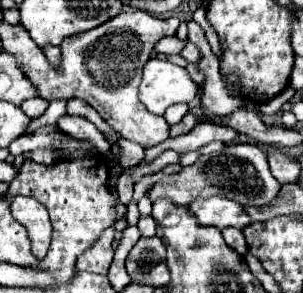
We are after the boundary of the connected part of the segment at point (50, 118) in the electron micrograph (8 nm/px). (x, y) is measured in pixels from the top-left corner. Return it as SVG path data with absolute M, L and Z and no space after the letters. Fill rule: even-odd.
M51 101L49 103L49 109L45 111L45 115L39 117L39 119L33 119L27 131L35 131L35 129L45 127L45 125L57 125L57 119L61 115L65 115L65 105L67 105L65 101Z

